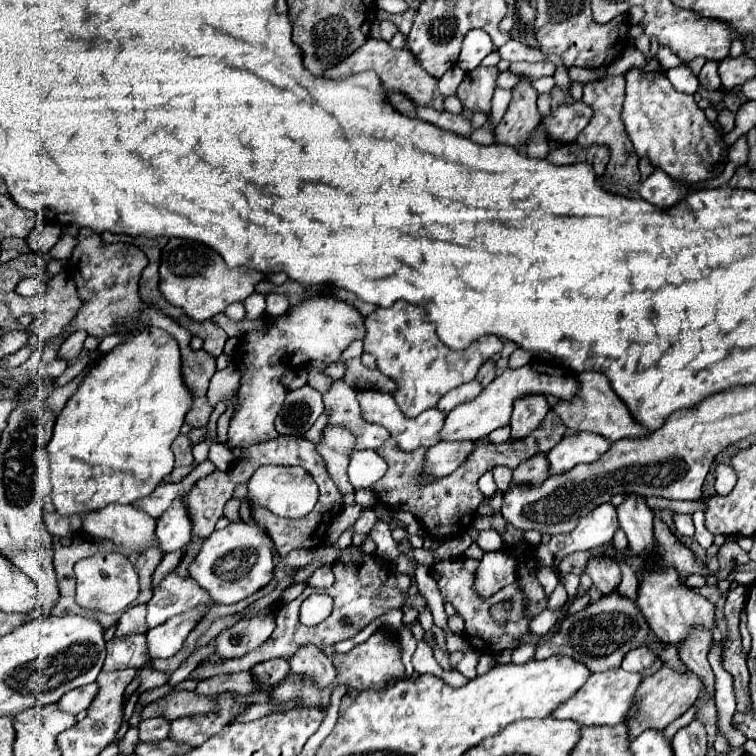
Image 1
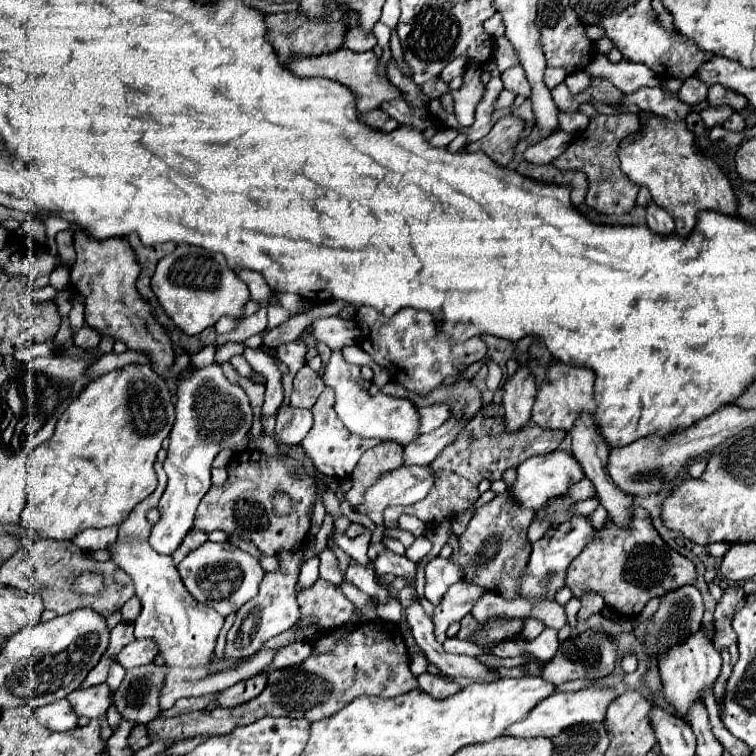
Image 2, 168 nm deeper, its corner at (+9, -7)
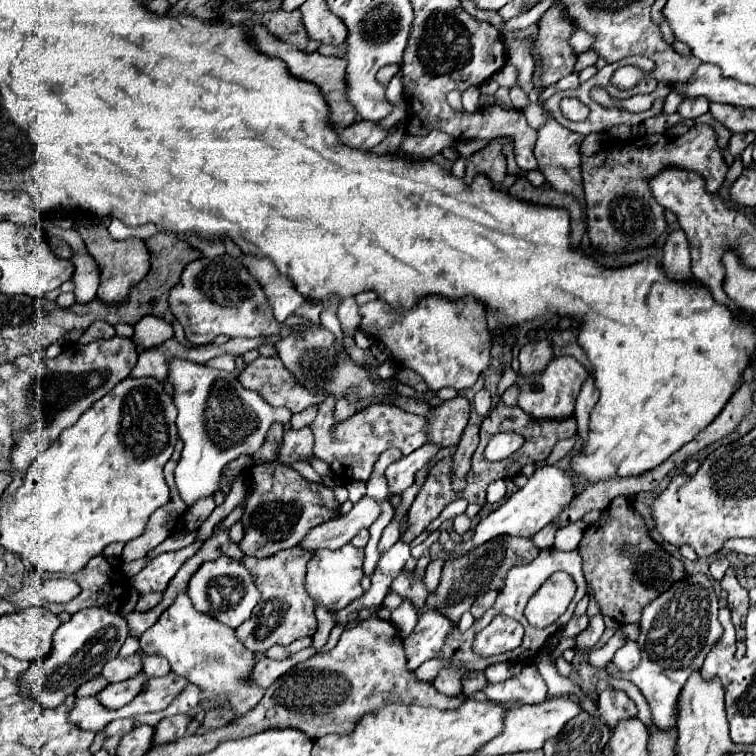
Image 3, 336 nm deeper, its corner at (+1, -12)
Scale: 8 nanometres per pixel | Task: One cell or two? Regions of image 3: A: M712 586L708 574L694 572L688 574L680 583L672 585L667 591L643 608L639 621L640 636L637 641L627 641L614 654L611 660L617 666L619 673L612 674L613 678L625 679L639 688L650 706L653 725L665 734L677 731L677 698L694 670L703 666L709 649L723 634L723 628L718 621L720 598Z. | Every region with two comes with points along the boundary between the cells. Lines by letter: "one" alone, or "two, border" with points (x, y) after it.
A: two, border (637, 641), (640, 646), (639, 663), (629, 671), (619, 672)

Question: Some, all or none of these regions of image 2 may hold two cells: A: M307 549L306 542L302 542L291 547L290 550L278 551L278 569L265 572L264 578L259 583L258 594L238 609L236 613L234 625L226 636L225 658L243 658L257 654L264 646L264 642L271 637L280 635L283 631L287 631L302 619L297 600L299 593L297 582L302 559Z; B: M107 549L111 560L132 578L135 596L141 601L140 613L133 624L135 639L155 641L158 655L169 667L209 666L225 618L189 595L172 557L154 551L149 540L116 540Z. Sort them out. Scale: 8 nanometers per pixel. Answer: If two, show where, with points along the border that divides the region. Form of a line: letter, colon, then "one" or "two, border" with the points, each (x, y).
A: one
B: one

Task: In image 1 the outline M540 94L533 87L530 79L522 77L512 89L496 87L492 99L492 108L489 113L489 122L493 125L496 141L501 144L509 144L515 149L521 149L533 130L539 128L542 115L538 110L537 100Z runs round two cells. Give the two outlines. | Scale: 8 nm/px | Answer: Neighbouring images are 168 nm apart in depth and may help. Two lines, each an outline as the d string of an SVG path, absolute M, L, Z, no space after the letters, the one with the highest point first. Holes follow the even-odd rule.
M522 77L512 88L507 111L498 126L494 128L496 141L521 149L533 130L539 128L542 115L538 110L537 100L540 94L533 87L530 79Z
M495 88L492 99L492 108L488 115L489 122L491 122L493 128L498 126L501 119L503 119L503 115L507 111L511 97L512 89Z

